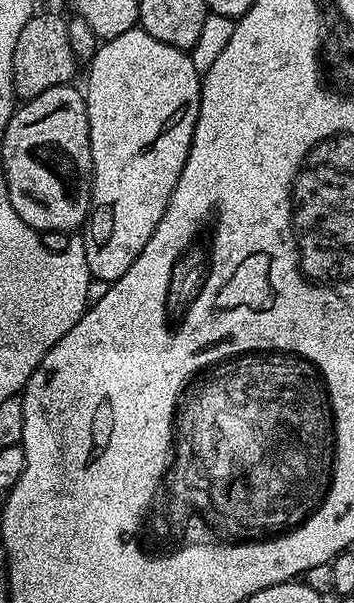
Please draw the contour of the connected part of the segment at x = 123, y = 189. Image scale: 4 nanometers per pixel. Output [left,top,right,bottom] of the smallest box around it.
[82,29,202,284]

